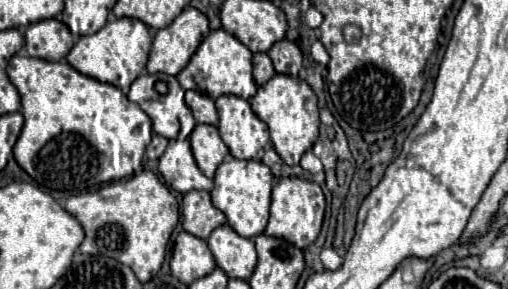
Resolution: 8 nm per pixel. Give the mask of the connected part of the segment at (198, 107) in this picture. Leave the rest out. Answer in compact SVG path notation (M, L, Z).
M187 90L185 92L185 102L191 108L197 124L213 124L215 126L219 122L217 110L215 110L215 102L207 94L195 92L195 90Z

